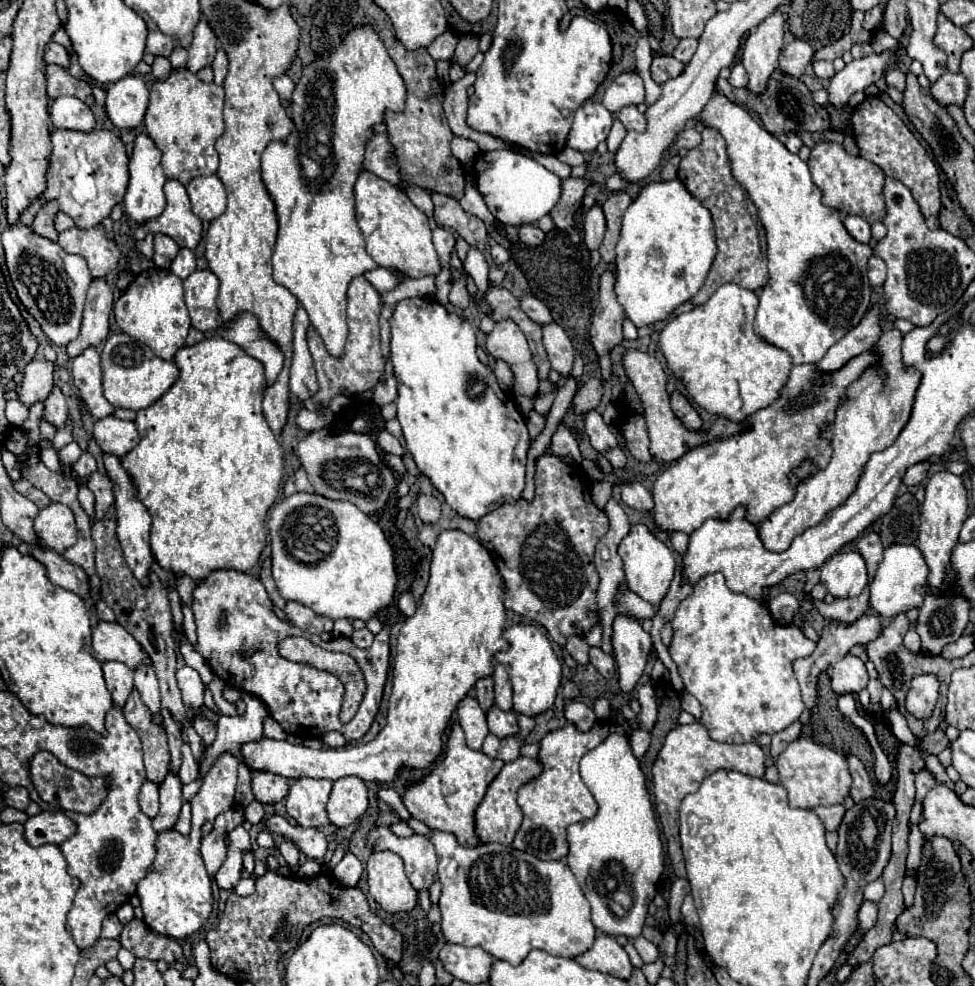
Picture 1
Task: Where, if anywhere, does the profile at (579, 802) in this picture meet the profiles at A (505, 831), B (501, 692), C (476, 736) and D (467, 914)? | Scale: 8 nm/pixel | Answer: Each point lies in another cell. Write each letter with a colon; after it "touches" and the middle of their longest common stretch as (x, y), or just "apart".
A: touches (517, 795)
B: apart
C: apart
D: touches (535, 855)

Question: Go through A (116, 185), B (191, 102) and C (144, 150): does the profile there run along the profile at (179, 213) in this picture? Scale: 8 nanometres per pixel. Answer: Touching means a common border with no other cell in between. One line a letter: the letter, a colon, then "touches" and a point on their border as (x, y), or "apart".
A: apart
B: touches (176, 181)
C: touches (162, 210)

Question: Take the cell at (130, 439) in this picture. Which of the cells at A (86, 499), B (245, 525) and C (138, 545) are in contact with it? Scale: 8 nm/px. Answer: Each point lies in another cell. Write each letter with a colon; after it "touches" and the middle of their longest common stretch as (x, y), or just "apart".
A: apart
B: touches (136, 444)
C: touches (112, 455)

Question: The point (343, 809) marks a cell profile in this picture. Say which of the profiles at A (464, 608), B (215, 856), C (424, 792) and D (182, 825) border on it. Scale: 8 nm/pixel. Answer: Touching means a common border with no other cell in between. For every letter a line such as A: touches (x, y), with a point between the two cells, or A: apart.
A: touches (351, 775)
B: apart
C: apart
D: apart

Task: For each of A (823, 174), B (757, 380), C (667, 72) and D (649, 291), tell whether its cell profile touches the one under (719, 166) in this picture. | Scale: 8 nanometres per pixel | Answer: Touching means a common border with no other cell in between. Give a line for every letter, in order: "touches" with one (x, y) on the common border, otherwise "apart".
A: apart
B: touches (723, 284)
C: apart
D: touches (713, 231)

